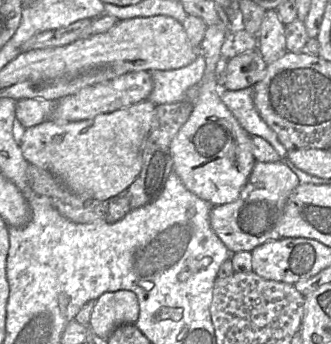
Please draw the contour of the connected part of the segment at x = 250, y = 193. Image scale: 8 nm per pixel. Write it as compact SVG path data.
M256 161L238 199L212 207L210 224L213 231L232 253L251 252L267 241L280 239L278 224L289 196L300 184L298 177L285 161Z

